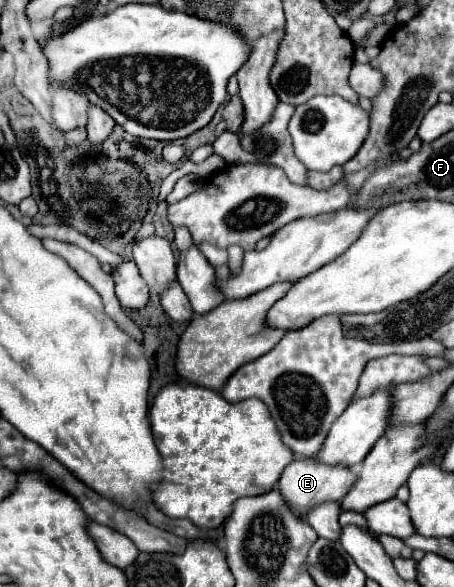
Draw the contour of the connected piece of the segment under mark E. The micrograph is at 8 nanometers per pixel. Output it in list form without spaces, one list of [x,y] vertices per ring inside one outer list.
[[[296,459],[284,469],[276,487],[282,493],[286,505],[290,505],[290,509],[298,517],[304,519],[308,515],[308,511],[314,509],[316,505],[320,505],[324,501],[340,501],[348,493],[350,485],[354,483],[354,477],[356,477],[354,471],[346,469],[346,467],[328,467],[314,459]]]

